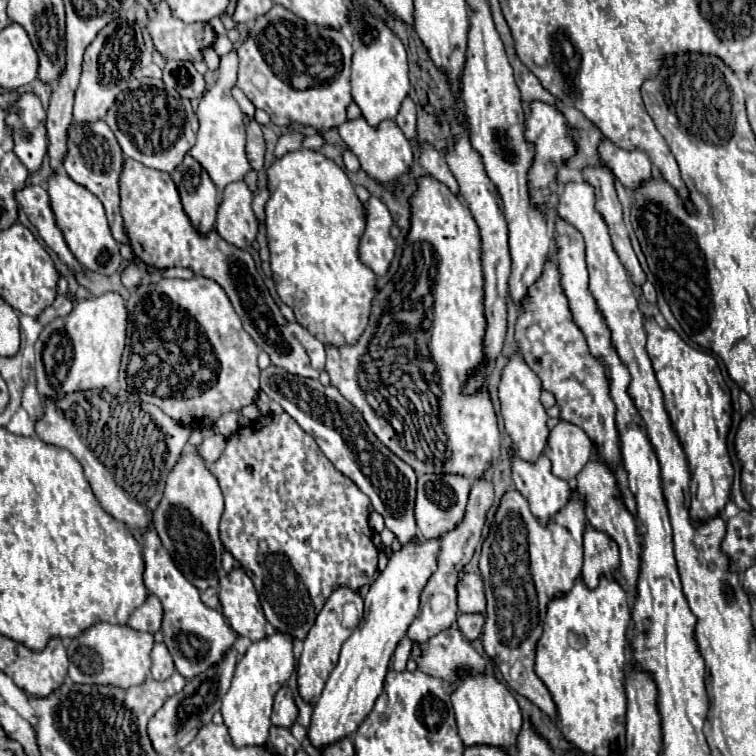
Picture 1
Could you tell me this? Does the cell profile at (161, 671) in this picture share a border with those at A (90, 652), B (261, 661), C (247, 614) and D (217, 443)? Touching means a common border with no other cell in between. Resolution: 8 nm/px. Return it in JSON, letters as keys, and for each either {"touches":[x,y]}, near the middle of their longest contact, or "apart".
{"A":{"touches":[151,658]},"B":"apart","C":"apart","D":"apart"}

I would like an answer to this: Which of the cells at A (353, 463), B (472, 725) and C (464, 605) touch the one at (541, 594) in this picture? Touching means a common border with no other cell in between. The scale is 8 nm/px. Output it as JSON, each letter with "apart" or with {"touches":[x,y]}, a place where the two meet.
{"A":"apart","B":{"touches":[504,683]},"C":{"touches":[485,593]}}

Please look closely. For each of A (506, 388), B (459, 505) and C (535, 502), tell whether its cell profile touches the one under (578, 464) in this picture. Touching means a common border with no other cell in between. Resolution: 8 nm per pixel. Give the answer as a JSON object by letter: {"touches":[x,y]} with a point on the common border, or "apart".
{"A":{"touches":[547,441]},"B":"apart","C":{"touches":[555,474]}}

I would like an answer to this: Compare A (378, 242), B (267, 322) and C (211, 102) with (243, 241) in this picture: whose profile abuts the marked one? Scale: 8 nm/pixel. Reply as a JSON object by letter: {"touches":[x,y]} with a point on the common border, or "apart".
{"A":"apart","B":{"touches":[228,242]},"C":{"touches":[230,185]}}

